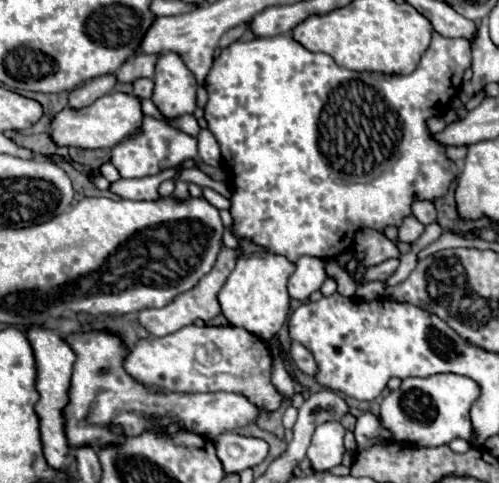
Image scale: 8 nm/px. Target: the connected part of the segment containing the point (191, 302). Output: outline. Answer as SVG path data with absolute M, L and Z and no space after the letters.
M221 246L219 256L217 256L217 262L215 262L215 266L213 266L213 270L211 270L209 274L205 274L191 290L187 290L187 292L175 296L171 304L167 304L167 306L163 306L163 308L147 308L147 310L141 310L141 312L139 312L139 322L141 322L141 324L147 328L147 332L153 334L153 336L167 336L167 334L171 334L171 332L177 332L177 330L183 328L183 326L193 324L195 320L207 322L207 320L215 318L217 314L221 314L219 302L217 302L217 294L219 294L221 286L225 284L229 272L235 268L237 254L239 254L237 250L231 250L231 248L227 248L227 246Z

